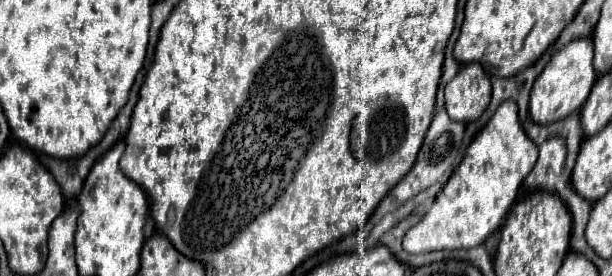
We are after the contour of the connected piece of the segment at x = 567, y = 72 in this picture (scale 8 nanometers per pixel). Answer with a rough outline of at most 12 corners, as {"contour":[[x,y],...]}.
{"contour":[[588,37],[552,55],[532,87],[534,123],[582,107],[596,81]]}

